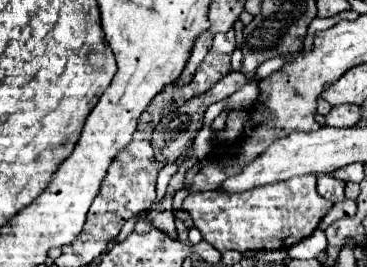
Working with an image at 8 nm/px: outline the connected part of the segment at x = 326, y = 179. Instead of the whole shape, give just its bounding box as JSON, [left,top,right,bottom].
[317,174,345,204]

